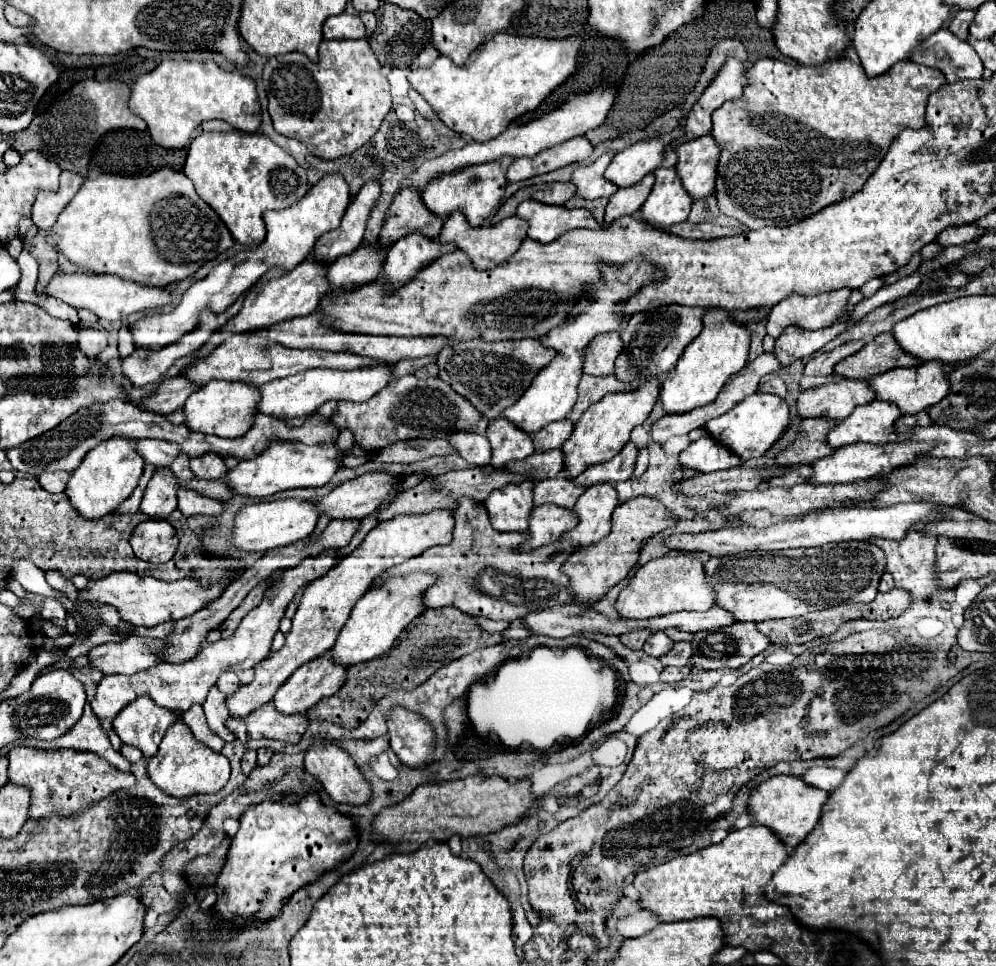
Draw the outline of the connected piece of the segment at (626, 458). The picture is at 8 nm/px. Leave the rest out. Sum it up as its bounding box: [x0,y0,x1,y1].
[574,441,638,487]

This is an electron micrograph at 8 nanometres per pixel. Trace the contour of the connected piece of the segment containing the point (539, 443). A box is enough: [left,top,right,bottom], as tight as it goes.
[532,419,574,451]

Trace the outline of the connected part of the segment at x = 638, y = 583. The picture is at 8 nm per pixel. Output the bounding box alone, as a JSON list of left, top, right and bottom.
[616,551,716,619]

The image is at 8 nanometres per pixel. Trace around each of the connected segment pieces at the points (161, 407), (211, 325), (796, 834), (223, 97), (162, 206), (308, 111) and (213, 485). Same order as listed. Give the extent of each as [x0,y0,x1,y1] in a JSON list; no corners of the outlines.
[[144,375,198,415],[198,299,240,333],[748,775,830,849],[128,61,262,149],[48,167,234,287],[262,39,392,159],[176,479,234,501]]

